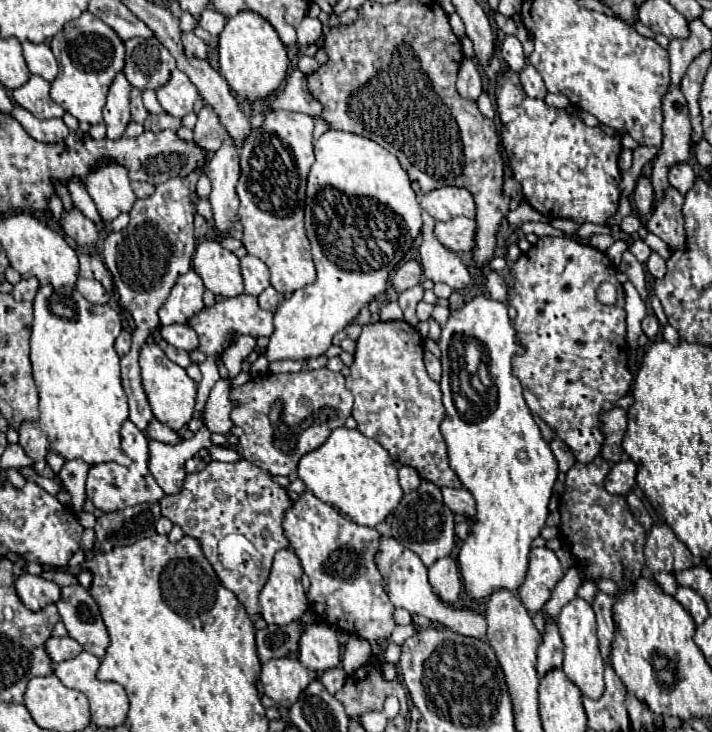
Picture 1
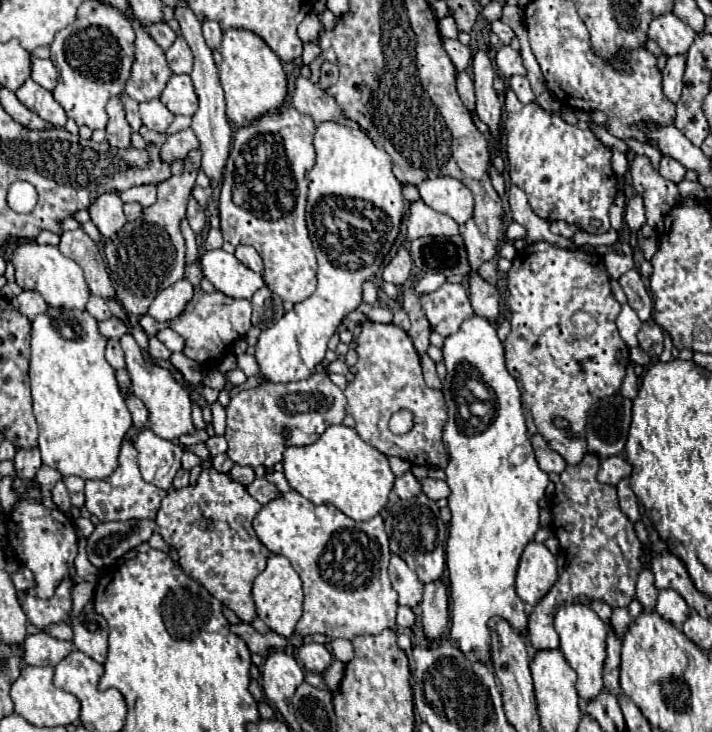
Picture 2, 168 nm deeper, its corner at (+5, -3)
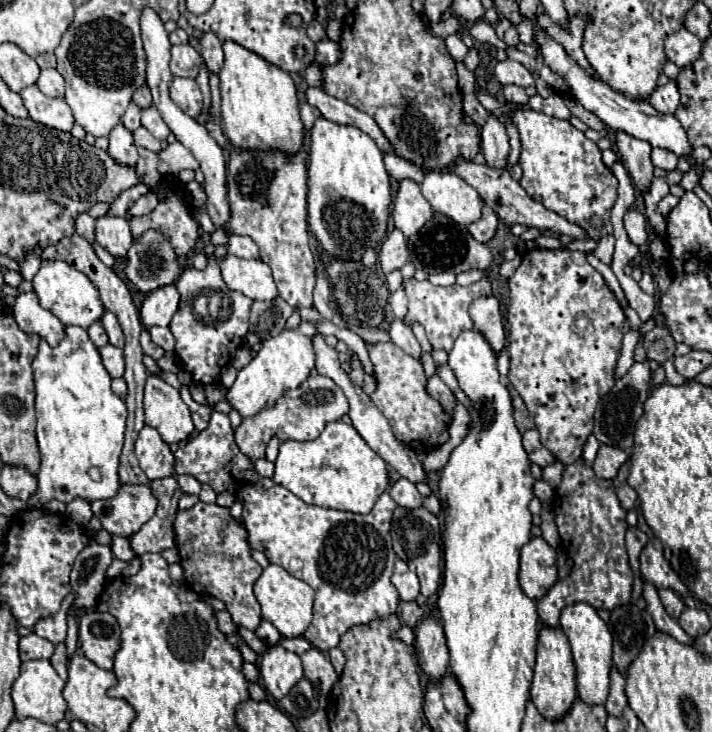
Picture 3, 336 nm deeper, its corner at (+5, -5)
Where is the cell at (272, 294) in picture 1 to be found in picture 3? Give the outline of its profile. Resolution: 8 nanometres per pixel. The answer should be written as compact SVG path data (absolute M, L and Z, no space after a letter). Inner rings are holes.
M275 298L269 302L255 302L251 306L251 332L257 336L277 336L283 332L287 318L293 314L293 306L289 306L283 298Z

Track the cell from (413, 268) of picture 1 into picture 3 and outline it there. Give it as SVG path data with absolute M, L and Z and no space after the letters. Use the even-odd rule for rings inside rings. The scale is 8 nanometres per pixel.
M391 228L381 244L381 252L379 252L379 260L381 260L381 268L385 274L389 274L391 270L401 268L407 260L409 260L409 252L407 252L407 240L403 236L403 232L399 228Z

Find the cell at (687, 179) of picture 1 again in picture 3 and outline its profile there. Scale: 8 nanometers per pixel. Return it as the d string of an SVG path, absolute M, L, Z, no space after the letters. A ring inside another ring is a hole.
M653 148L651 160L653 160L653 164L655 164L657 168L663 168L663 170L667 170L667 172L671 172L671 170L677 168L677 156L675 156L673 152L665 150L665 148Z

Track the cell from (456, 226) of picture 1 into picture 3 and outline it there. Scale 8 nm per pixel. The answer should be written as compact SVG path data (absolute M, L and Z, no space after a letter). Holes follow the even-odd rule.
M411 178L399 180L391 216L395 226L401 228L405 236L411 236L413 232L417 232L417 228L421 228L421 224L425 224L425 220L433 218L433 208L423 198L421 186L415 180Z

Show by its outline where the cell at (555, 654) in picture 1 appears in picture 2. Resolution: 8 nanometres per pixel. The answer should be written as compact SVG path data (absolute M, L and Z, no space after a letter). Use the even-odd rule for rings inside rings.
M585 454L585 458L581 460L581 464L577 466L567 466L561 472L561 482L557 484L555 490L555 504L553 504L553 534L561 544L561 550L565 552L569 566L567 570L559 576L559 580L553 584L553 588L545 594L545 598L541 598L541 602L533 608L531 616L529 616L529 624L527 624L527 636L529 642L533 646L533 650L555 650L559 648L559 635L553 626L553 618L559 610L559 606L569 604L569 602L593 602L595 598L607 602L611 608L617 606L629 606L629 602L635 598L635 584L637 584L637 576L643 570L643 562L641 562L641 554L643 554L643 544L639 542L637 534L635 534L635 526L629 522L629 518L625 518L625 514L619 508L617 502L617 492L613 486L605 486L597 482L597 470L599 470L599 458L595 454Z

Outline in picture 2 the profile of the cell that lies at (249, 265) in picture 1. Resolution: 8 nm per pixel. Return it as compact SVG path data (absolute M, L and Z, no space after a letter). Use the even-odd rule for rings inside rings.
M237 246L235 250L235 256L239 262L243 262L249 270L261 274L263 272L263 262L261 262L261 256L255 252L255 248L251 246Z

